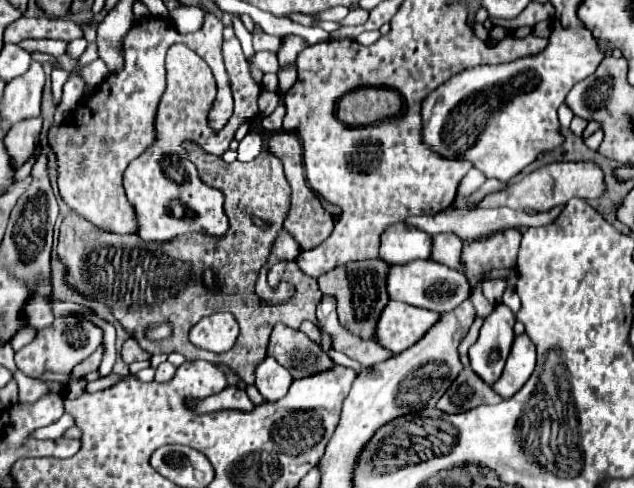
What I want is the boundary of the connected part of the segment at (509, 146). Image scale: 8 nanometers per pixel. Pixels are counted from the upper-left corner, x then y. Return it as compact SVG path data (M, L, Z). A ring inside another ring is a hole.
M546 46L538 54L508 64L468 68L426 96L422 106L424 142L440 156L470 160L486 178L508 182L540 152L564 144L556 110L570 88L590 76L602 58L602 52L582 52L580 46Z

